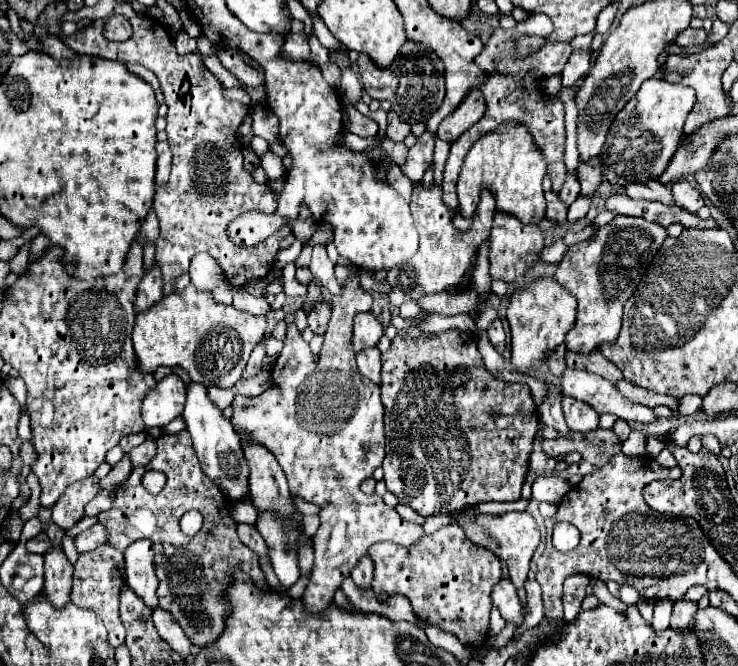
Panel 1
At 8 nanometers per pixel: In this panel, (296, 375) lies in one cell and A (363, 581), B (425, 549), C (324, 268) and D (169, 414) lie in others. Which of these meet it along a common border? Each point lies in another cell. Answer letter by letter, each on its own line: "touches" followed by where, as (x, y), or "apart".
A: touches (356, 563)
B: touches (396, 544)
C: touches (342, 292)
D: apart

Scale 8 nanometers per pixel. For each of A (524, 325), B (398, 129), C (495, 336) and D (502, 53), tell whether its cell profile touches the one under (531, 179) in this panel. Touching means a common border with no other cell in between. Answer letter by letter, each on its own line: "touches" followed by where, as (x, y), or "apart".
A: apart
B: apart
C: apart
D: touches (490, 131)

